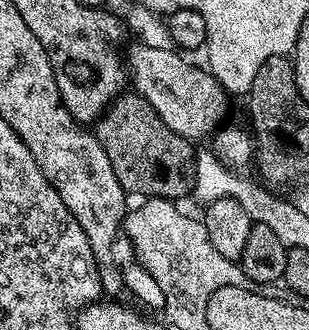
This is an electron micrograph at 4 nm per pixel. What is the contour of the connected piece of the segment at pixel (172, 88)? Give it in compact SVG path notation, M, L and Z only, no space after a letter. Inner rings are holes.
M141 43L135 46L129 49L128 59L126 55L126 71L130 83L132 79L136 86L133 87L135 94L150 101L158 117L162 117L162 121L166 121L166 125L182 138L197 141L203 135L211 136L221 126L220 114L224 111L226 99L219 81L203 66L191 67L183 54L167 46L147 47Z

